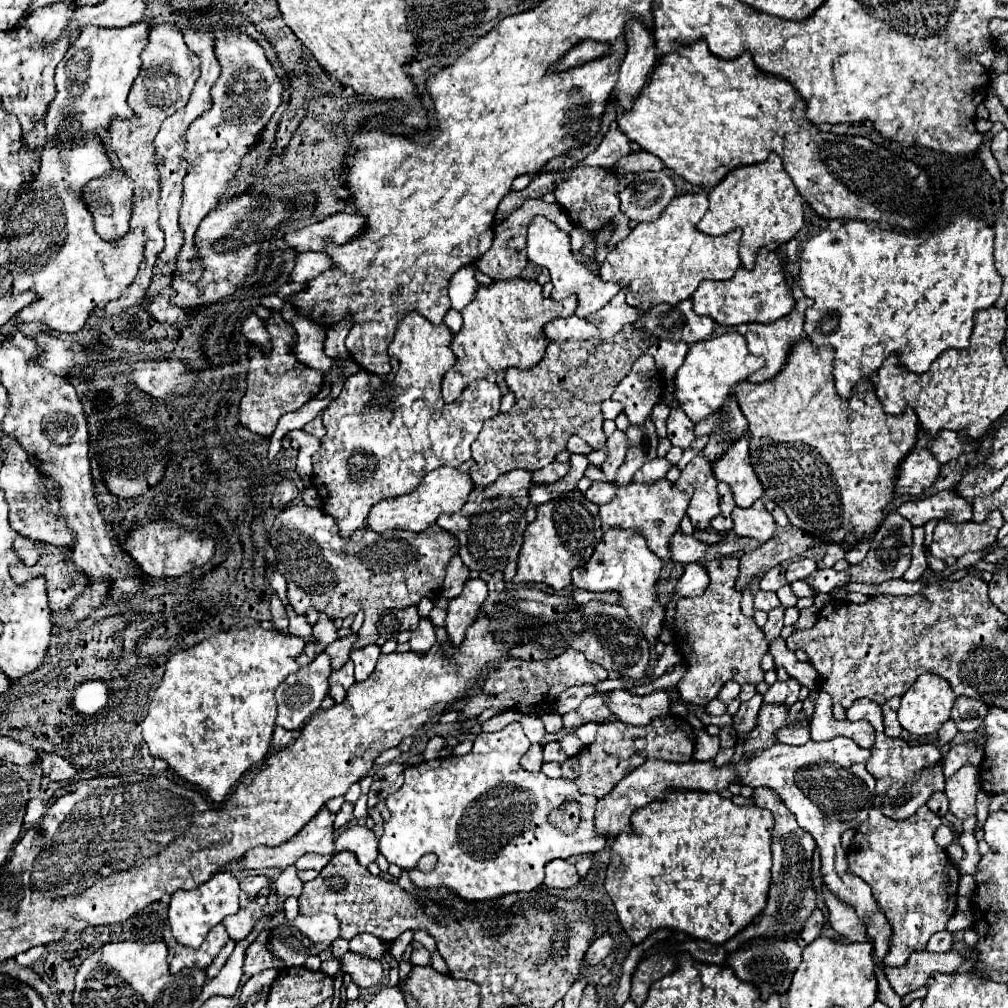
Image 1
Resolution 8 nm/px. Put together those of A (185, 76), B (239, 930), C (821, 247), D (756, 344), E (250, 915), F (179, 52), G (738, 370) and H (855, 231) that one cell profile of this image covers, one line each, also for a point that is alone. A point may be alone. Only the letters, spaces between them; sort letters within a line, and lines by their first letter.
A F
B E
C H
D
G

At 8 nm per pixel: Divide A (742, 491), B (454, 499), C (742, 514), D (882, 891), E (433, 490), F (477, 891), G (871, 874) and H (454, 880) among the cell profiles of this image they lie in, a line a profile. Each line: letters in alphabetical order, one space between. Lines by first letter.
A
B E
C
D G
F H

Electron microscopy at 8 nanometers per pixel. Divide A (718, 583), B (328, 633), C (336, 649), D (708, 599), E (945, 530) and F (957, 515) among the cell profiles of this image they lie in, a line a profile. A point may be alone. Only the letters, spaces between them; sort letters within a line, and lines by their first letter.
A D
B
C
E
F

